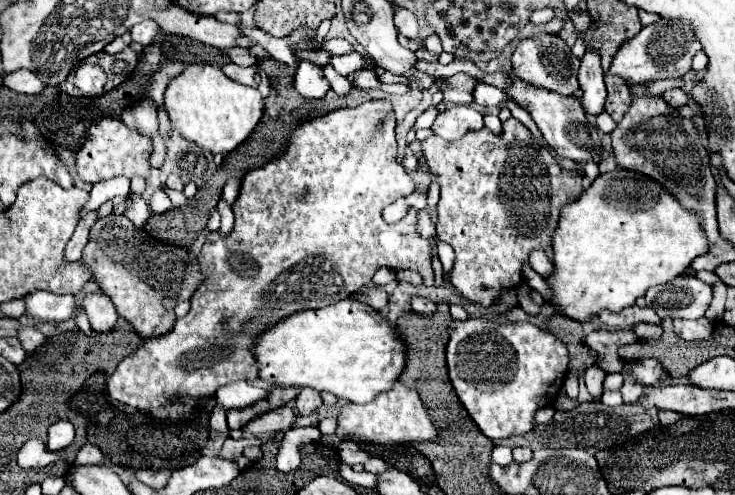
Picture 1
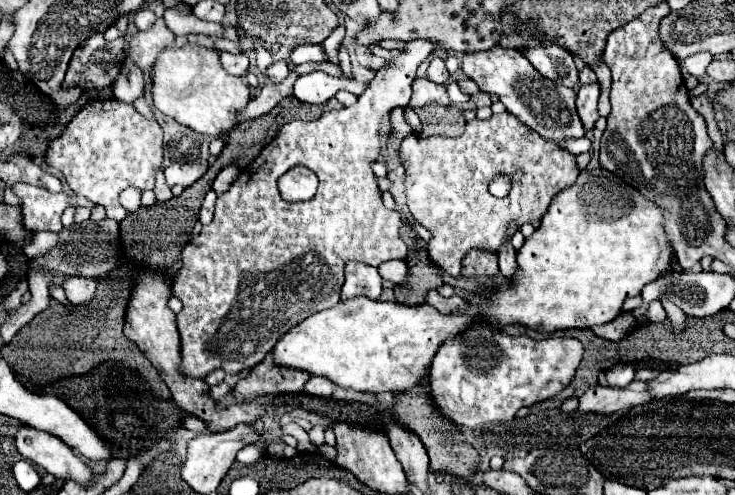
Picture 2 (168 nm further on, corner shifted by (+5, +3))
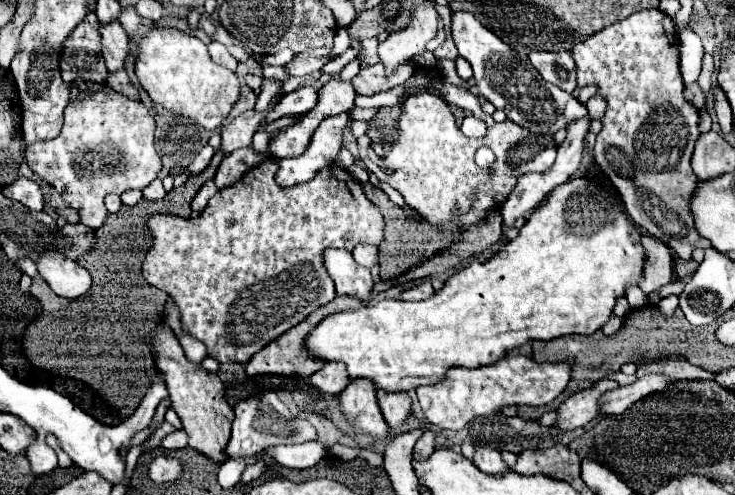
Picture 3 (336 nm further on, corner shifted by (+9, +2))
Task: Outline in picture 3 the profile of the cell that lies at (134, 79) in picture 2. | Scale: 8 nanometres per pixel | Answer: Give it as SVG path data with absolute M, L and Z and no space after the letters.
M113 21L105 27L99 27L99 33L103 37L103 57L109 73L125 69L125 59L129 55L129 37L123 27Z

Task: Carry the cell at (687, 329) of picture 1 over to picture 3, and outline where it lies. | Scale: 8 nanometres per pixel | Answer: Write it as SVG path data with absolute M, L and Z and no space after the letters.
M643 235L643 247L647 251L647 261L639 287L651 295L673 281L673 255L665 243L653 239L651 235Z

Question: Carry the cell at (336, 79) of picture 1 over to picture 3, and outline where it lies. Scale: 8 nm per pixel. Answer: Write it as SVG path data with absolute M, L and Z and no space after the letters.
M339 113L327 117L313 133L313 139L303 155L293 159L279 159L279 171L275 181L281 187L293 187L299 183L307 183L315 177L315 173L325 167L329 161L335 161L341 149L341 133L347 125L347 113Z

